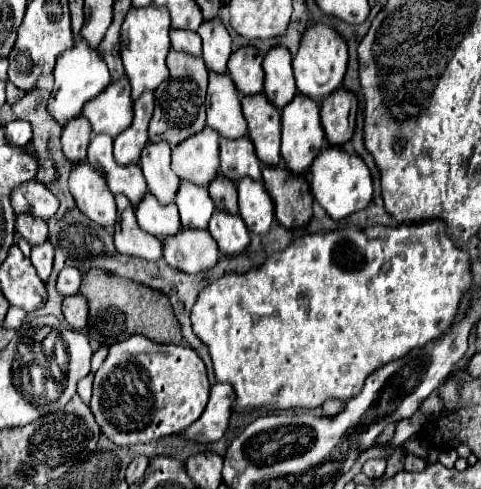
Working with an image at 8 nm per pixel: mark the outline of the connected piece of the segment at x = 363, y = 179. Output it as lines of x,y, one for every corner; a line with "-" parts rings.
326,146
318,152
310,166
310,188
316,198
316,202
334,218
342,220
362,208
368,206
372,200
372,176
368,166
362,162
362,158
352,152
348,154
344,148
332,148

